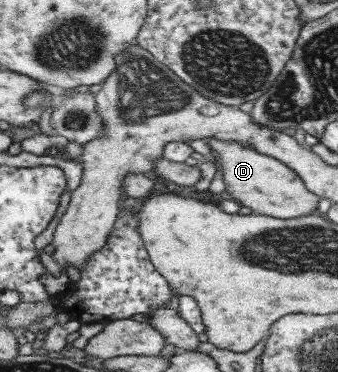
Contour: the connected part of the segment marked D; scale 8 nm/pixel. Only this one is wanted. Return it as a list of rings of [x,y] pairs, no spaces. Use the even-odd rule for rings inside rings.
[[[210,139],[207,145],[215,158],[214,166],[220,171],[225,185],[224,195],[240,206],[249,207],[252,213],[286,220],[295,216],[317,213],[317,197],[305,189],[301,178],[274,157],[257,153],[249,147],[241,147],[237,141]]]

